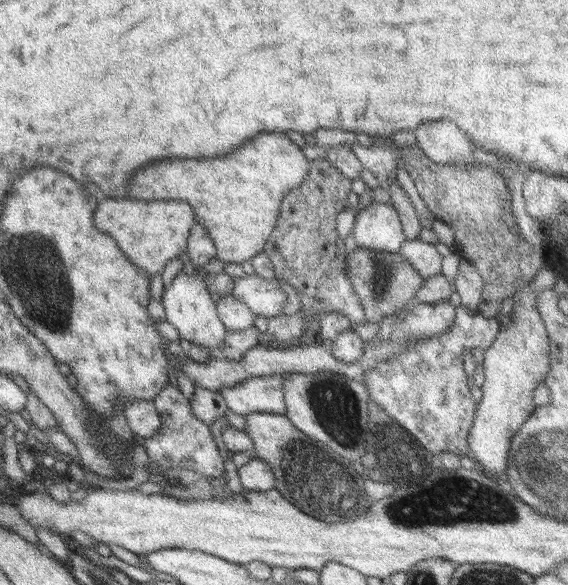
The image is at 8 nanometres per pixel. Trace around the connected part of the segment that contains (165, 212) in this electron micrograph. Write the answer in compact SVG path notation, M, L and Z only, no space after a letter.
M100 196L98 200L91 217L95 230L111 236L127 260L145 275L159 275L165 264L178 257L187 247L187 235L196 222L187 204L175 200L116 200Z

